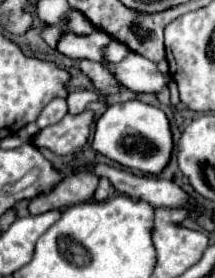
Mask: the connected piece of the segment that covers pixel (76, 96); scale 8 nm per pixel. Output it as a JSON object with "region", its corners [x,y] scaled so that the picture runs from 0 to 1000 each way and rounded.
{"region":[[[391,327],[391,335],[326,335],[316,342],[316,392],[326,406],[381,399],[419,363],[465,363],[493,378],[493,356],[474,363],[474,342],[456,327]]]}

